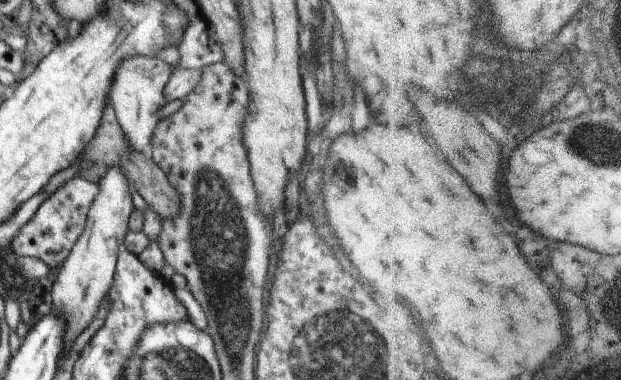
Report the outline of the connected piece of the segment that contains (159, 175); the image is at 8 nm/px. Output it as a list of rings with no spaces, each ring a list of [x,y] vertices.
[[[108,99],[104,105],[101,121],[91,141],[88,141],[82,157],[93,161],[94,164],[105,164],[109,168],[119,168],[126,174],[130,187],[134,188],[146,201],[148,207],[157,212],[162,219],[172,218],[179,211],[179,194],[170,184],[165,172],[153,161],[152,156],[145,156],[137,150],[128,149],[128,139],[125,137],[124,129],[120,126],[115,110]]]

